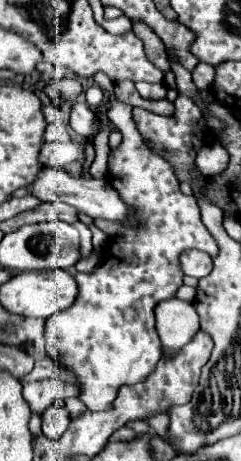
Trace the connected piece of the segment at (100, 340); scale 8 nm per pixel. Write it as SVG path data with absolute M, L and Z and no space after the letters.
M129 120L125 122L123 142L121 142L115 150L109 150L107 172L109 172L109 184L117 190L119 198L131 208L131 212L133 212L131 216L133 216L139 224L137 224L137 226L125 226L125 224L121 224L121 222L111 222L111 220L95 218L95 226L101 228L101 230L107 234L108 238L106 244L107 248L105 251L102 251L102 255L106 255L105 260L103 264L100 264L93 272L75 276L75 282L77 282L77 288L79 288L79 294L77 294L75 304L73 304L71 308L67 308L65 312L59 312L59 314L55 314L53 318L49 318L47 324L45 324L45 348L47 348L47 354L49 354L55 362L59 362L61 368L69 370L69 372L75 376L75 380L77 380L77 384L79 384L79 398L81 398L81 402L83 402L89 410L107 410L107 408L111 408L111 402L115 400L117 390L119 390L123 384L137 384L139 380L145 380L145 378L155 370L155 364L157 364L159 358L163 356L163 350L161 350L161 340L159 340L159 336L157 336L157 332L155 332L155 312L153 312L153 310L155 310L155 306L157 306L161 300L173 298L175 292L177 292L177 288L183 284L183 272L181 272L181 264L179 264L181 252L187 250L187 248L197 248L197 250L203 250L203 252L207 252L209 256L213 256L213 254L219 250L217 244L215 244L215 240L213 240L211 234L207 232L207 228L203 228L203 222L201 222L201 216L199 216L199 206L197 206L195 198L193 198L193 196L185 196L185 194L179 190L179 180L177 180L177 176L175 176L175 170L173 170L171 162L167 164L167 160L165 160L163 156L159 156L157 152L153 152L153 150L143 142L141 134L137 132L135 120L133 120L133 122L129 122Z

